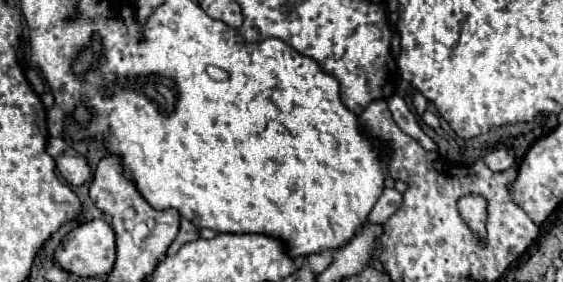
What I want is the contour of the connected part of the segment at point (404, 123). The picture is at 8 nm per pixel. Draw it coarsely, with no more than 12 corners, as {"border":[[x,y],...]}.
{"border":[[401,96],[387,100],[395,124],[425,150],[437,144],[421,130]]}

